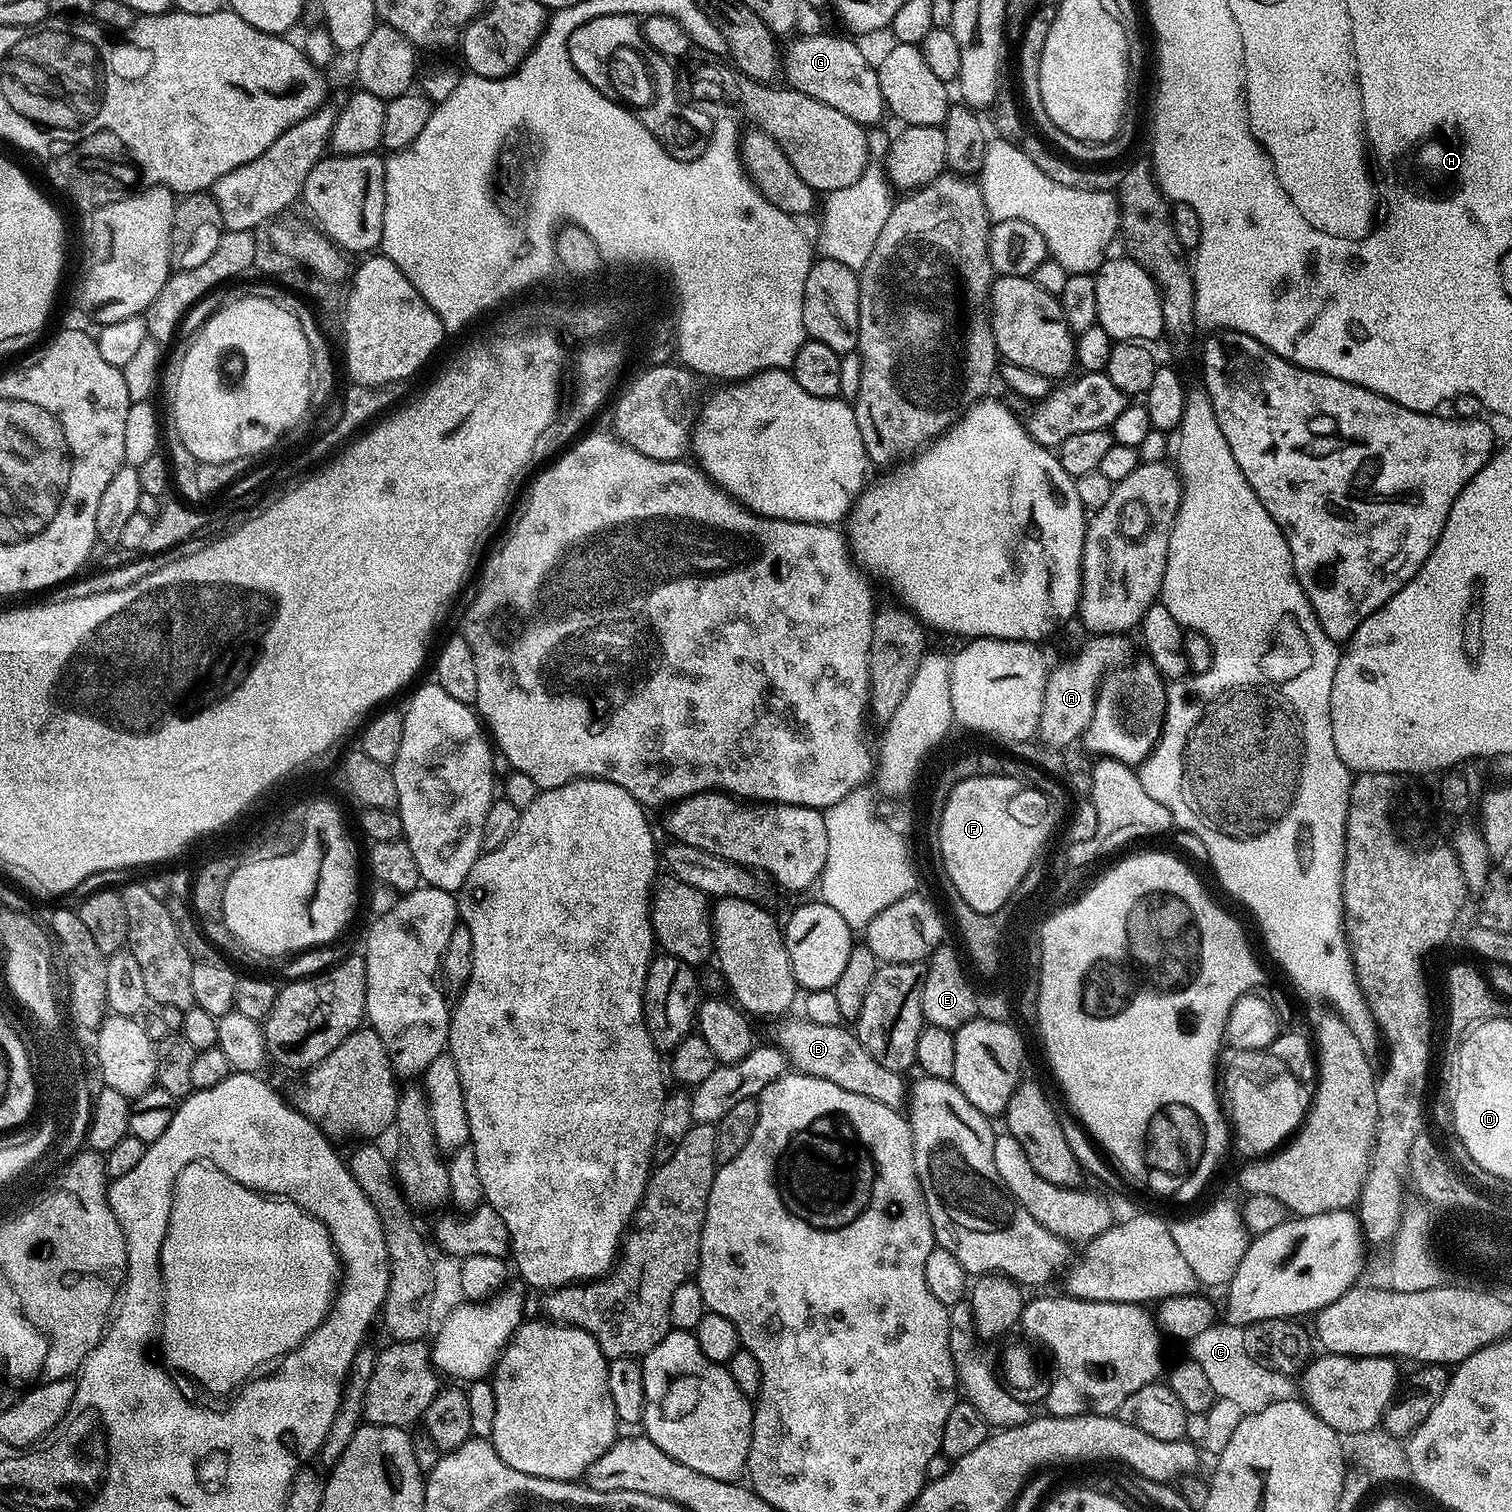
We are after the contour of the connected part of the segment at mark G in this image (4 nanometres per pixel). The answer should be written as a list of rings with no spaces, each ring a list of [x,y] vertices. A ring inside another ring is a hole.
[[[808,36],[792,53],[786,56],[787,83],[795,91],[826,102],[834,110],[842,110],[846,118],[865,126],[879,125],[886,116],[882,86],[878,86],[878,74],[873,65],[868,64],[851,39],[842,40],[838,36]]]

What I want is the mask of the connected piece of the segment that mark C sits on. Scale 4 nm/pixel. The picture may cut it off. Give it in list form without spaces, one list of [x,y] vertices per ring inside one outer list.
[[[1226,1322],[1226,1325],[1214,1324],[1188,1342],[1189,1357],[1205,1371],[1210,1388],[1218,1398],[1233,1401],[1243,1414],[1266,1410],[1275,1402],[1295,1399],[1296,1382],[1291,1376],[1278,1374],[1255,1362],[1245,1348],[1244,1328],[1241,1325]]]

